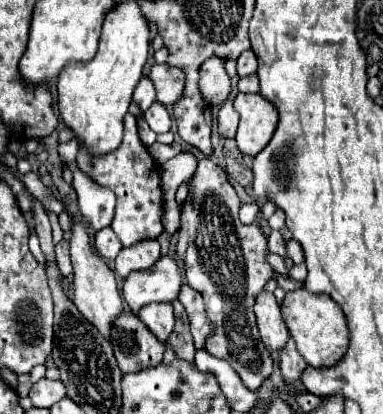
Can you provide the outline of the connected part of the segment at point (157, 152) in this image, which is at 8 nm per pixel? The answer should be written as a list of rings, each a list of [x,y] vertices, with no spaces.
[[[153,143],[153,145],[149,147],[149,153],[151,153],[151,157],[153,157],[157,163],[165,163],[165,161],[169,161],[171,157],[175,157],[175,155],[181,153],[181,145],[179,145],[179,143],[171,143],[171,145]]]

